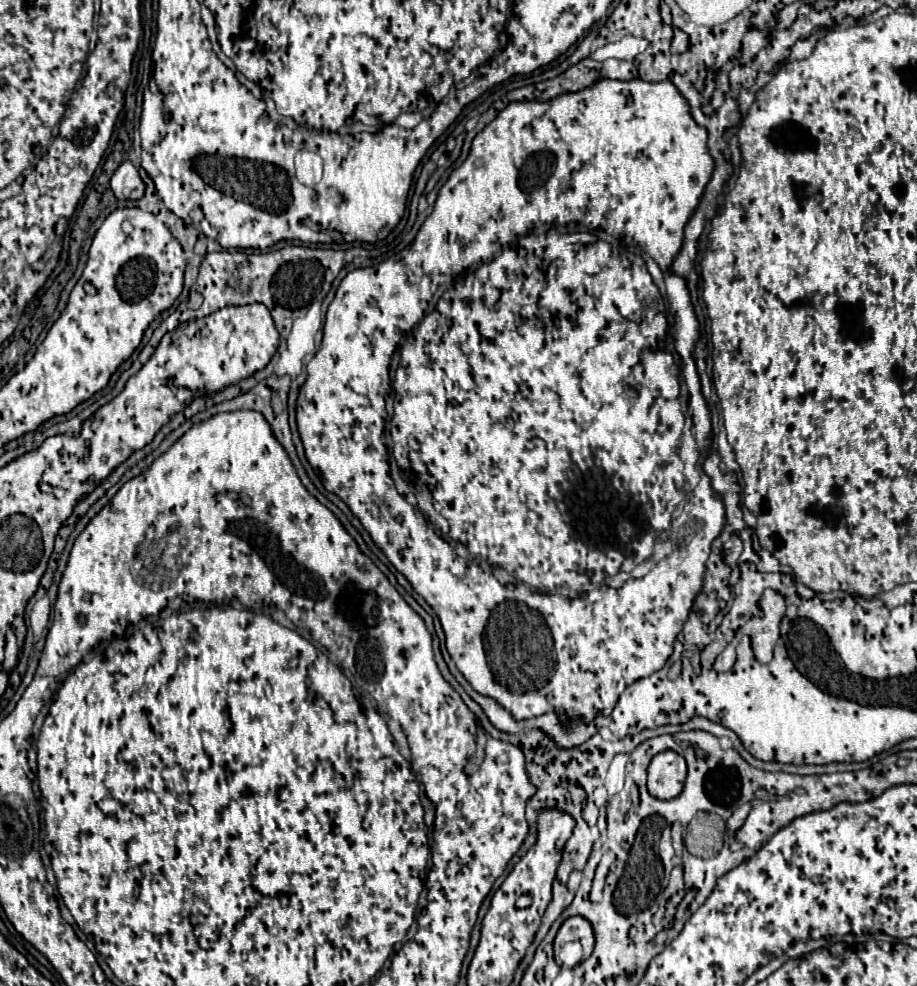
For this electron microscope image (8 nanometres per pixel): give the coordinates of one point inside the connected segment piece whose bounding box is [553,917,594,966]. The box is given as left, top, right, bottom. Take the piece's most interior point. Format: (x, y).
(574, 928)

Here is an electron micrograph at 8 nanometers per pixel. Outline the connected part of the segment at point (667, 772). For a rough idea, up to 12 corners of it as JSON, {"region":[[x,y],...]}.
{"region":[[676,751],[654,755],[648,791],[668,801],[680,795],[686,761]]}

